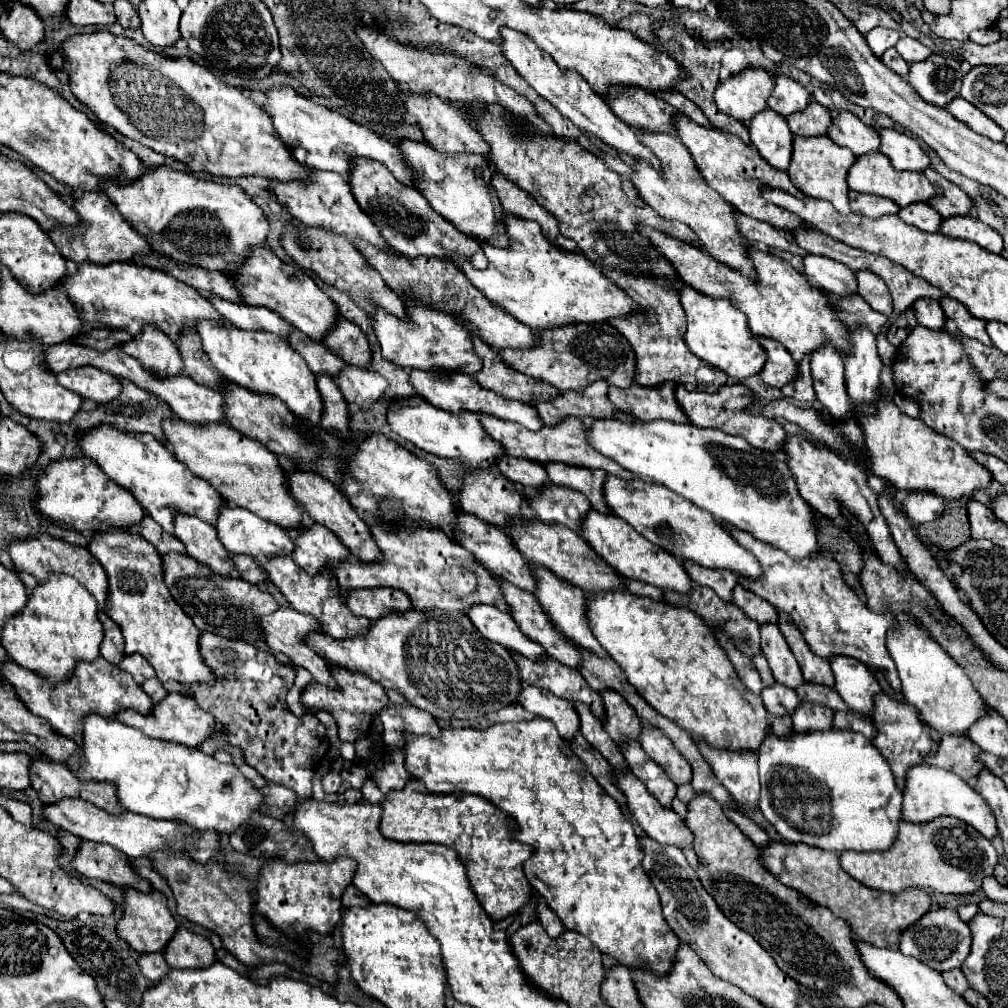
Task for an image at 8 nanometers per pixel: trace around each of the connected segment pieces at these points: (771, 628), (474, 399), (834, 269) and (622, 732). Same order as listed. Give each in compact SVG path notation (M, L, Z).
M762 624L760 638L762 638L762 642L760 642L762 652L770 664L774 678L788 688L796 688L796 684L804 682L802 670L798 668L798 664L794 664L794 654L790 652L790 648L786 648L786 640L784 640L782 632L778 632L778 626Z
M412 368L410 370L410 386L424 398L428 400L432 406L448 410L448 412L460 412L460 410L470 410L470 412L484 412L484 414L492 414L498 416L502 420L508 422L516 422L528 430L538 430L542 426L542 422L536 418L536 412L532 406L522 404L518 400L506 400L490 390L486 390L484 386L480 386L478 382L474 382L468 374L462 372L426 372L420 368Z
M806 254L804 256L804 274L808 276L808 280L814 286L820 286L832 294L838 294L838 296L856 294L854 272L848 266L836 262L828 256Z
M602 690L600 692L604 700L604 730L610 734L610 738L616 744L622 744L628 740L638 740L638 732L642 728L640 718L636 716L634 708L626 702L626 698L616 690Z

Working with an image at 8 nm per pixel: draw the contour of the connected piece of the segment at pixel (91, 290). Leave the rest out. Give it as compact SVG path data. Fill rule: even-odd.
M136 262L130 264L78 264L74 274L64 276L58 286L66 292L70 302L78 308L82 324L86 330L94 328L118 328L136 336L144 324L156 324L170 336L178 340L178 334L186 328L194 328L200 318L222 322L222 316L210 308L208 300L188 284L174 280L166 272ZM106 296L110 300L106 302Z

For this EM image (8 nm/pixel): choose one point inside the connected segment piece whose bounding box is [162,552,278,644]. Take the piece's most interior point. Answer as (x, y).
(228, 606)

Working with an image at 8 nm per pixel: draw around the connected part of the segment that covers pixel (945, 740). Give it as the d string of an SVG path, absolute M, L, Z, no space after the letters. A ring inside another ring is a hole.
M944 734L938 744L938 752L926 756L926 764L950 770L964 782L972 782L982 770L982 764L978 764L976 760L978 752L980 748L966 736Z

